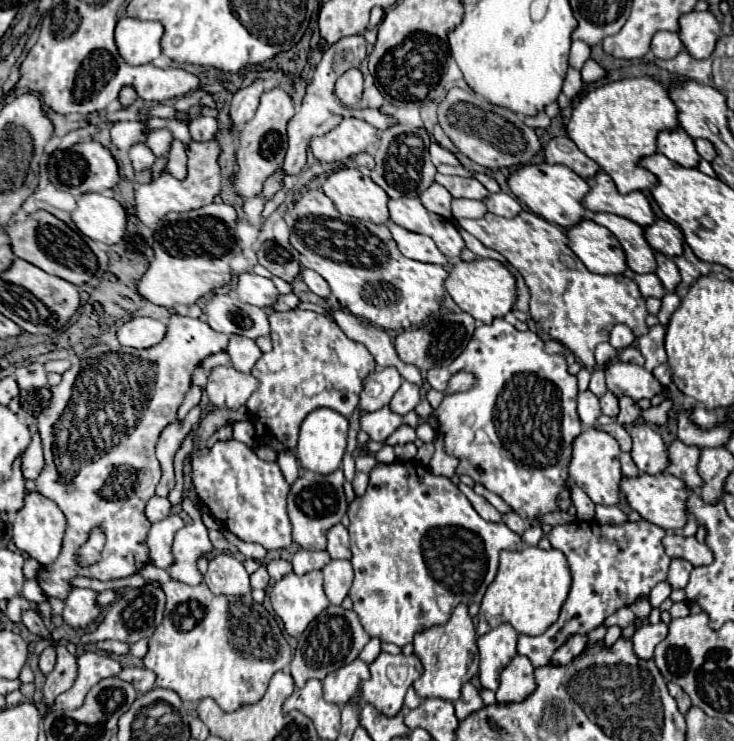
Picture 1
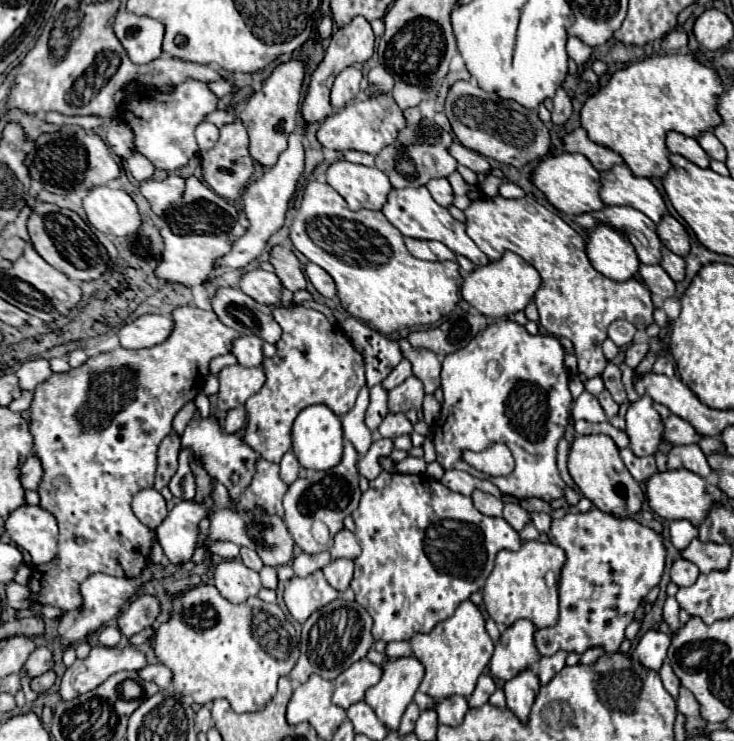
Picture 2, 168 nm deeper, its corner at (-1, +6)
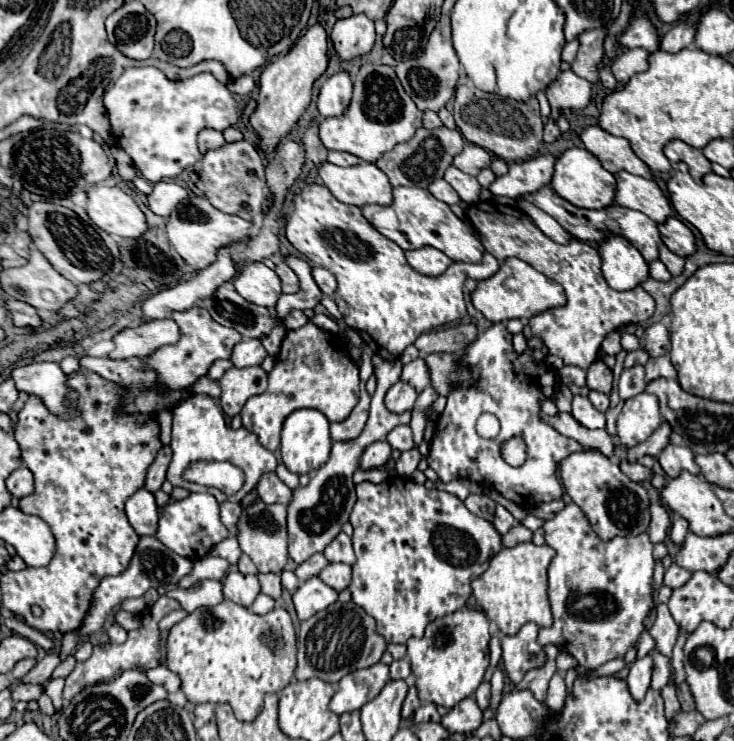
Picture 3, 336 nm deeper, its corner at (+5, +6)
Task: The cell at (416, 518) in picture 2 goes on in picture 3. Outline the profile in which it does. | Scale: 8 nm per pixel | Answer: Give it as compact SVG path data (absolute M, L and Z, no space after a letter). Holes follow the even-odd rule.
M388 478L382 484L360 482L356 494L358 500L350 514L356 564L352 564L352 582L348 590L352 592L352 600L376 620L376 632L386 642L406 644L412 636L424 636L428 622L452 614L466 604L472 594L470 582L480 576L488 568L490 558L500 552L502 534L492 522L468 512L464 502L454 494L432 494L426 486L410 478Z

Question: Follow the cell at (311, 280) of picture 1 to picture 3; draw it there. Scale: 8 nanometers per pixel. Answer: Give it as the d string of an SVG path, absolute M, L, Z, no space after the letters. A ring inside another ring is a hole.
M314 266L314 268L312 268L312 276L314 276L318 288L320 288L326 296L332 296L332 294L336 292L336 278L334 278L332 272L328 272L328 270L322 268L322 266Z

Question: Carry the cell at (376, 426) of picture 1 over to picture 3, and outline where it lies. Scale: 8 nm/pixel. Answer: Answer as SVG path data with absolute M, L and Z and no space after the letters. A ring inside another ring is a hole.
M396 426L392 432L388 432L386 436L388 444L400 452L411 450L414 446L414 438L412 438L412 430L410 426Z

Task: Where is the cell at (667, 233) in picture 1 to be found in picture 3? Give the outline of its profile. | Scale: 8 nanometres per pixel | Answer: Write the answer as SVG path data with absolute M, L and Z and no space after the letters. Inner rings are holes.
M668 218L664 224L658 224L658 232L666 248L682 258L696 252L692 230L678 218Z

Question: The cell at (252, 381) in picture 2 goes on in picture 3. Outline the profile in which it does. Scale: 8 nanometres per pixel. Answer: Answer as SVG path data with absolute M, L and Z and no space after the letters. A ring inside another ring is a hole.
M260 366L248 368L230 368L218 380L222 388L220 406L224 414L234 416L242 410L246 400L254 394L262 394L266 390L266 372Z

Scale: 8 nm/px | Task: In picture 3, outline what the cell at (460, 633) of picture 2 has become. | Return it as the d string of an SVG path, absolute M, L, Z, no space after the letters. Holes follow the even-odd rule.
M460 608L426 626L422 638L408 640L408 660L412 664L414 686L422 702L432 702L444 708L456 706L460 700L472 696L488 668L488 618L480 610Z

